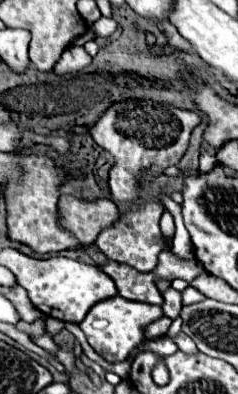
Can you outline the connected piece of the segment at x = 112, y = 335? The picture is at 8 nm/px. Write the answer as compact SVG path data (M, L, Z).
M120 294L100 300L90 308L86 318L80 322L80 328L84 330L88 344L94 348L96 354L100 354L108 362L122 362L128 358L128 352L134 350L144 340L144 330L158 318L162 318L164 312L160 306L146 304L146 302L134 302L126 300Z

